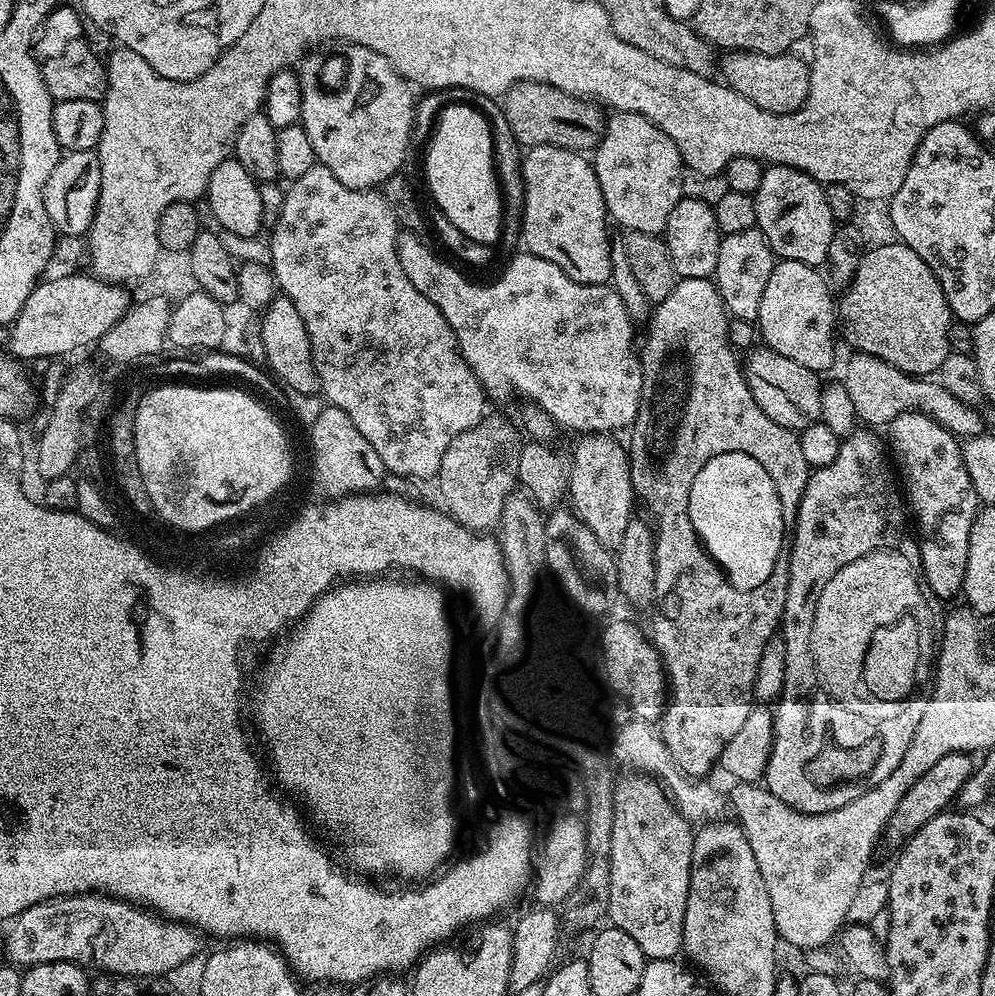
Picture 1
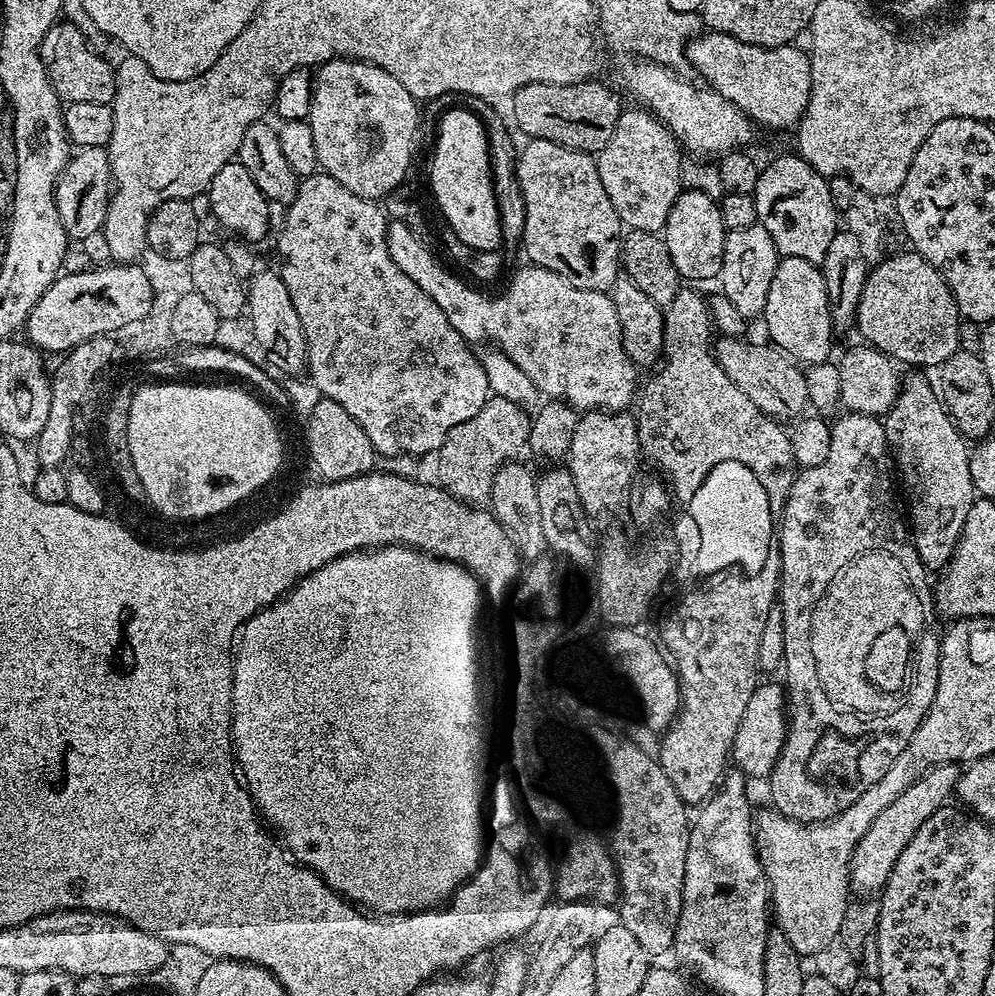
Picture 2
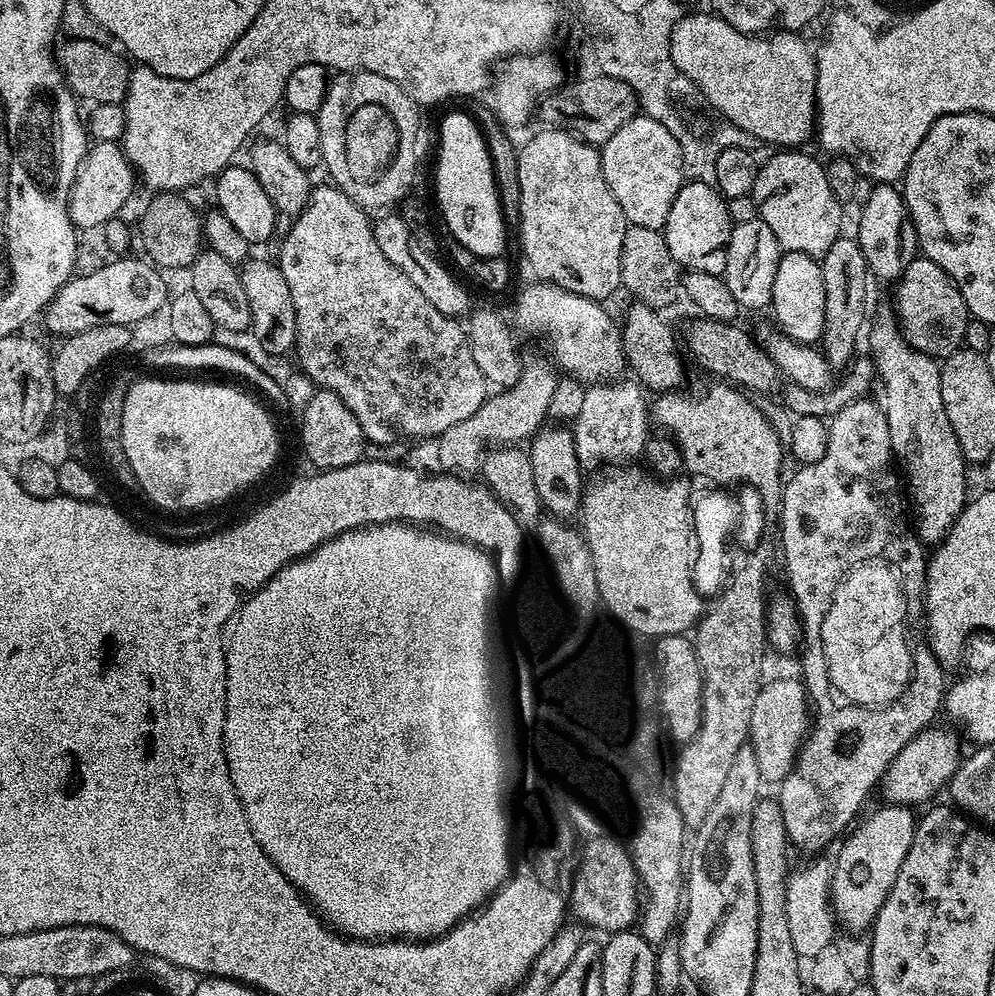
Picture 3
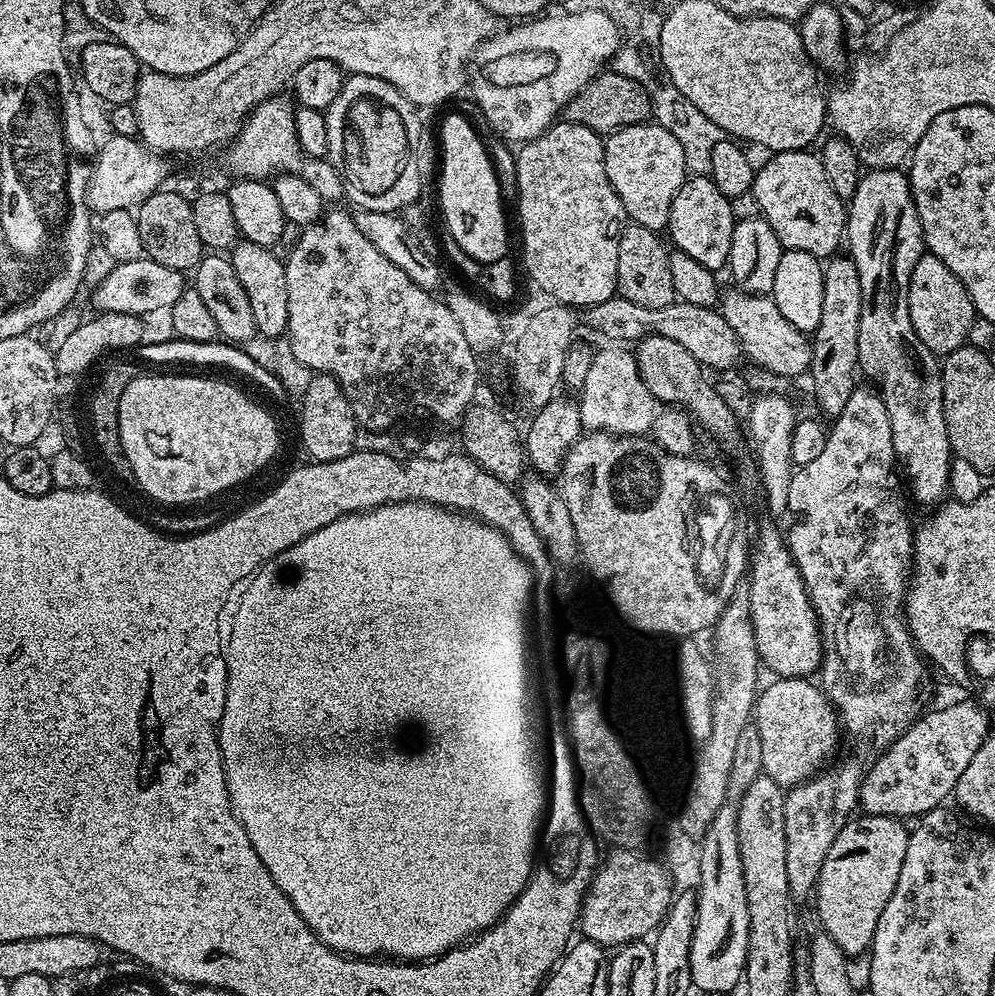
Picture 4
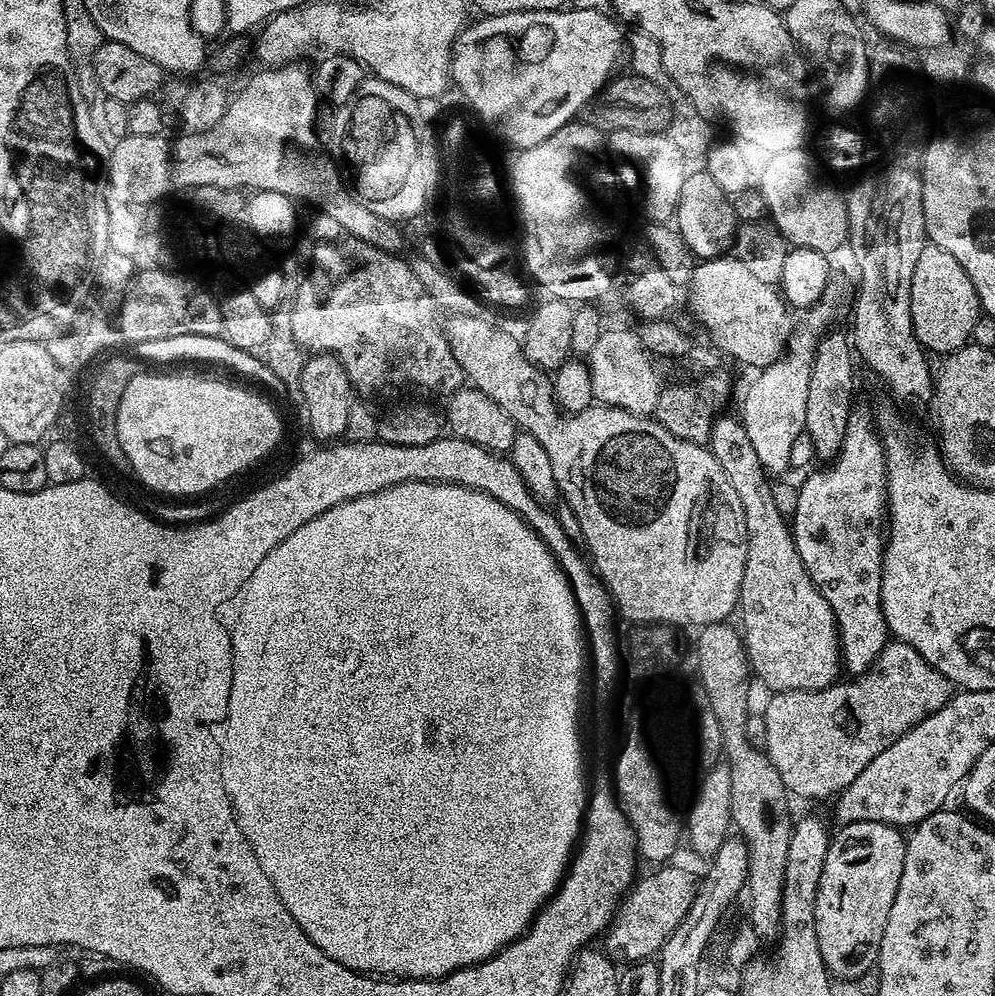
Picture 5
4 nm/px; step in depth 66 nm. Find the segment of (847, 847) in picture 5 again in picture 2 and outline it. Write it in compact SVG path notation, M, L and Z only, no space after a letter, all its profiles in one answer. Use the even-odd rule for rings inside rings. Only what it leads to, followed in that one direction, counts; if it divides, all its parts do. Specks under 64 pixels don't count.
M956 762L929 768L906 791L898 794L898 798L894 798L894 802L890 802L890 806L886 806L886 810L878 814L878 818L874 818L874 826L870 826L870 830L866 832L862 842L858 842L852 855L850 888L853 893L876 894L883 889L894 870L894 862L898 862L898 854L902 854L902 850L910 846L910 838L918 834L922 822L926 822L930 814L945 807L953 799L961 771L961 765ZM950 798L951 800L948 800Z

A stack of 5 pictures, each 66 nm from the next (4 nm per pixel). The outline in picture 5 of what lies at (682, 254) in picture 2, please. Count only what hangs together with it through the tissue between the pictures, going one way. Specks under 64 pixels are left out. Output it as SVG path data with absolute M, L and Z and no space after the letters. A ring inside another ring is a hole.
M708 172L687 173L682 182L682 194L678 194L674 227L682 234L682 242L686 242L697 261L725 255L733 247L738 231L732 197L714 183Z

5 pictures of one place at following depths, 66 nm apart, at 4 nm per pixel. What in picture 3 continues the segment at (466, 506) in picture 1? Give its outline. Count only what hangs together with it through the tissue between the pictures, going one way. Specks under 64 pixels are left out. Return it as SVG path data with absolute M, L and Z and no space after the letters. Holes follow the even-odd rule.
M540 356L525 359L520 377L506 394L500 394L504 396L489 395L484 404L470 414L470 418L462 418L462 422L448 427L438 437L435 441L436 460L444 467L441 469L448 474L472 474L475 468L477 471L486 446L516 446L535 436L548 416L550 397L554 394L557 379L558 372L551 359L543 360Z

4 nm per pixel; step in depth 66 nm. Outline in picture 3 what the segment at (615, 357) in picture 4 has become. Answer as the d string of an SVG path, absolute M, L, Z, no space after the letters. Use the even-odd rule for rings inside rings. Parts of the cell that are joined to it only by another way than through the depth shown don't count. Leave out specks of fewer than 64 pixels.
M624 379L597 382L585 391L582 410L578 410L570 428L581 469L596 470L601 466L635 461L632 459L639 457L649 443L650 404L644 401L645 389L635 379Z

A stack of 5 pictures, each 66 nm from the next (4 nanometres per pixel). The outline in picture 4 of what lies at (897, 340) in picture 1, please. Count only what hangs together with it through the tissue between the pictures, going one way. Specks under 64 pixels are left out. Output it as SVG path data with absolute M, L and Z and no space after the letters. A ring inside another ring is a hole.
M925 254L914 266L909 284L910 322L914 322L914 334L926 342L937 357L948 356L954 350L968 344L970 326L976 320L976 307L972 304L966 286L938 259Z

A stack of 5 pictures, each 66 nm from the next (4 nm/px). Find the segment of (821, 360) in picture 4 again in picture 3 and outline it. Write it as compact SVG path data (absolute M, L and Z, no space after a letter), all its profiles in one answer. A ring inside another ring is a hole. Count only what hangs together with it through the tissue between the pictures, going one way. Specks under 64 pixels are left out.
M840 235L820 260L822 282L826 290L826 322L822 337L822 351L828 365L844 370L857 355L856 343L861 343L864 315L868 312L868 280L870 271L859 241Z

